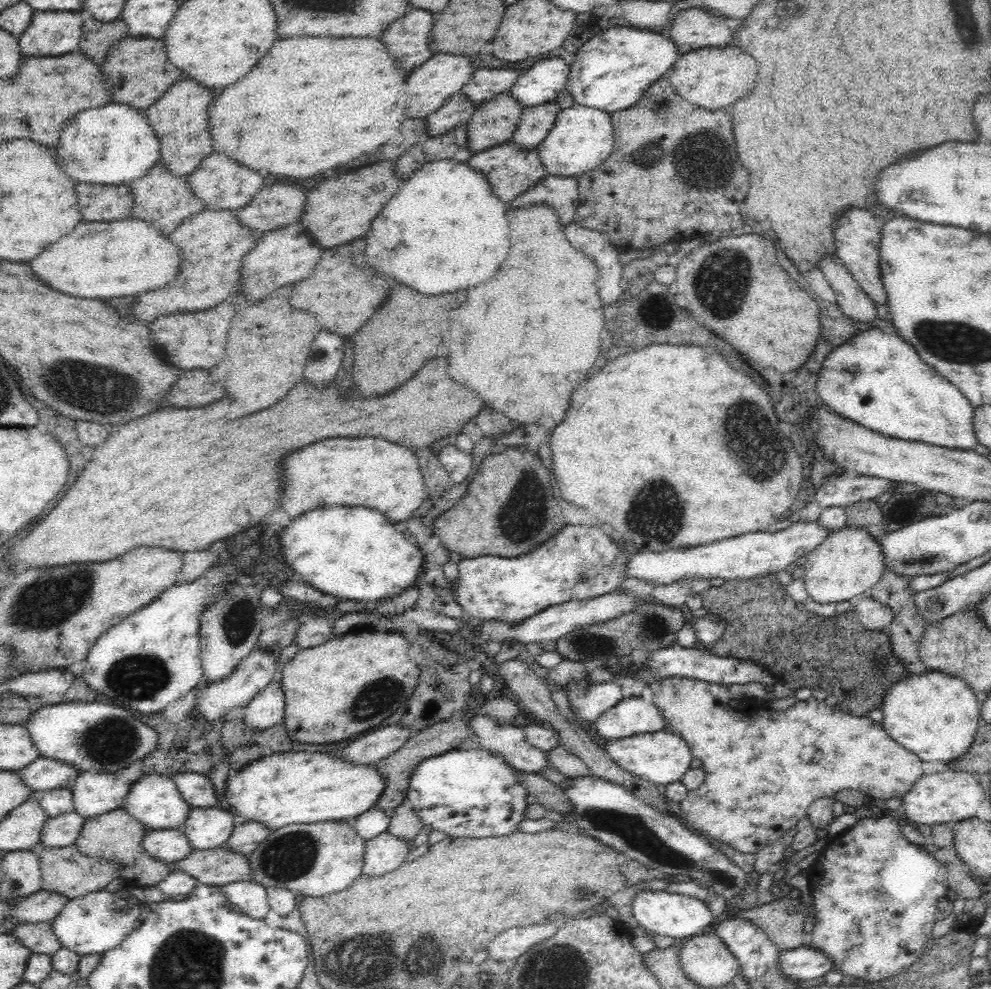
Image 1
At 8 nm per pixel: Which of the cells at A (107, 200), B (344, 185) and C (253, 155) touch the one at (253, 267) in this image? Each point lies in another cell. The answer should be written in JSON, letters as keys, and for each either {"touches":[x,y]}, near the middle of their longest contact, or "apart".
{"A":"apart","B":{"touches":[309,235]},"C":"apart"}

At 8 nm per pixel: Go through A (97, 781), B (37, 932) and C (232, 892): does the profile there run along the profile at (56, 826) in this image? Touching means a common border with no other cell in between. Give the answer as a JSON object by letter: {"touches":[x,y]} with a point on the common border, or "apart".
{"A":{"touches":[79,814]},"B":"apart","C":"apart"}

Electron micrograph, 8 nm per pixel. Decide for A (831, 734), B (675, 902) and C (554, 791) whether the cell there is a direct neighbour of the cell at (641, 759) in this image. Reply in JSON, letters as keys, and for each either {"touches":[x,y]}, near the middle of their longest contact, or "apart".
{"A":{"touches":[681,738]},"B":"apart","C":"apart"}

